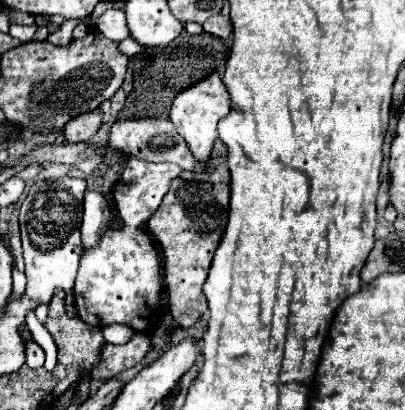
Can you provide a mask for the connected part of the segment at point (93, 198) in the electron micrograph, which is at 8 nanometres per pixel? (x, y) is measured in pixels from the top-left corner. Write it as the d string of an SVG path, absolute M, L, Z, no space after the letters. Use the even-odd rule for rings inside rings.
M98 191L84 193L84 221L82 221L82 245L90 249L98 243L100 235L108 229L112 219L108 199Z

